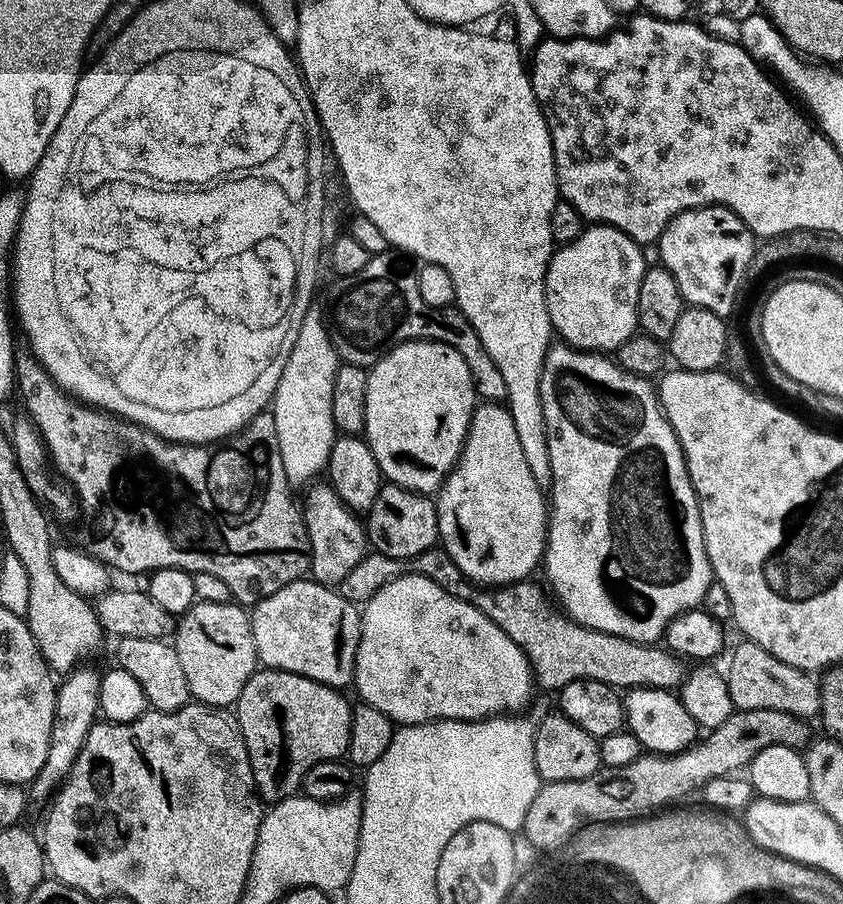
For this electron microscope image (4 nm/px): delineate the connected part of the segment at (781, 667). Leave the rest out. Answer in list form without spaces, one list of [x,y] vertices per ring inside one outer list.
[[[744,638],[741,641],[741,644],[733,650],[732,657],[728,660],[728,668],[726,667],[726,679],[733,709],[741,712],[746,710],[782,710],[786,714],[801,718],[819,717],[820,686],[809,673],[774,658],[774,654],[770,654],[770,650],[762,650],[762,646],[758,646],[750,639]]]

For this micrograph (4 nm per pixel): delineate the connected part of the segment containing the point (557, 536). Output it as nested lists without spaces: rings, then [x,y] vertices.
[[[556,342],[549,347],[542,366],[540,401],[548,431],[550,462],[552,463],[550,519],[542,561],[542,573],[544,572],[549,584],[547,587],[550,592],[550,587],[552,587],[551,595],[558,601],[559,607],[571,620],[577,620],[582,626],[606,634],[621,636],[639,644],[656,644],[659,641],[659,636],[661,639],[667,633],[668,624],[675,616],[699,609],[703,605],[708,587],[714,581],[712,567],[706,554],[706,542],[702,534],[702,518],[696,491],[693,490],[690,482],[690,474],[680,439],[676,437],[676,431],[670,426],[667,416],[664,415],[657,389],[649,377],[636,376],[634,373],[627,372],[626,369],[618,365],[611,355],[582,352],[563,342]]]

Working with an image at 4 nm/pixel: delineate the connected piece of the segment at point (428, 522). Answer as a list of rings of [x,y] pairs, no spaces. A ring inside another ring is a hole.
[[[391,482],[385,483],[378,498],[374,498],[374,506],[366,514],[366,527],[369,545],[399,560],[413,560],[418,554],[437,547],[440,540],[435,503],[427,495],[409,492]]]

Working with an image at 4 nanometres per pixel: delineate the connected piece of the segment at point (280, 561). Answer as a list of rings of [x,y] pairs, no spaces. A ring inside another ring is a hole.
[[[20,348],[15,351],[14,372],[18,396],[20,394],[21,398],[24,399],[26,415],[40,432],[44,447],[47,449],[47,455],[50,457],[51,467],[67,481],[72,492],[78,488],[84,488],[84,500],[88,500],[88,512],[96,512],[96,516],[100,516],[100,548],[96,548],[96,559],[104,564],[112,560],[111,564],[108,565],[109,569],[116,572],[144,572],[143,574],[148,574],[157,568],[182,568],[185,572],[215,574],[217,578],[222,578],[222,582],[226,582],[226,586],[230,586],[232,600],[244,606],[254,606],[262,598],[282,590],[282,586],[286,586],[292,580],[299,580],[309,575],[311,542],[308,541],[307,526],[304,524],[301,509],[298,507],[297,501],[296,504],[292,501],[294,488],[288,483],[286,470],[282,466],[282,454],[278,450],[278,434],[274,430],[274,418],[271,414],[257,416],[249,427],[243,429],[242,437],[244,436],[244,440],[238,441],[237,444],[225,443],[219,447],[222,449],[218,452],[212,452],[216,450],[211,450],[207,445],[199,444],[172,443],[171,446],[166,446],[165,437],[153,435],[151,431],[135,421],[126,421],[112,413],[93,410],[83,403],[77,402],[48,377],[48,372],[27,349]],[[142,456],[148,456],[154,462],[154,468],[160,470],[158,482],[154,476],[143,476],[141,480],[138,480],[138,474],[142,474],[142,472],[148,474],[148,464]]]

